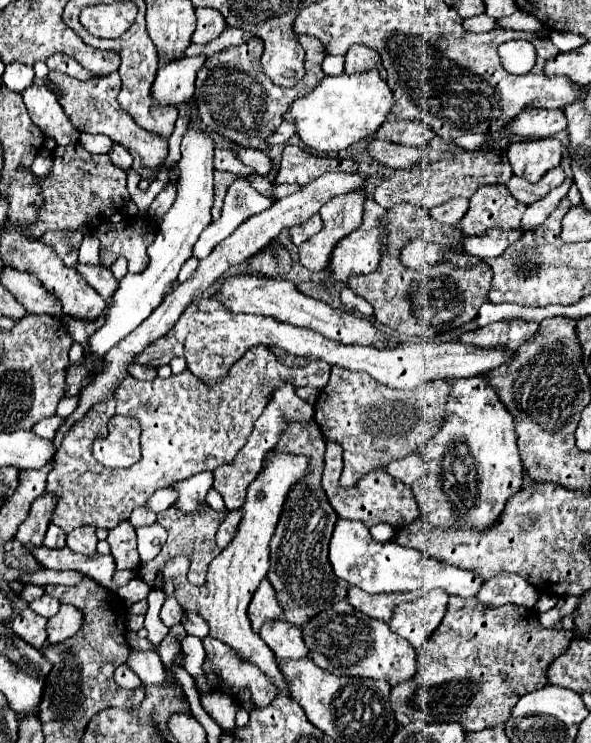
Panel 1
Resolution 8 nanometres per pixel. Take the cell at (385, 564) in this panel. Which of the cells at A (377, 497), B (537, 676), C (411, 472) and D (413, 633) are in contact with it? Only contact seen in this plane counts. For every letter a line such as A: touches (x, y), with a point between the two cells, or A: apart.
A: touches (355, 520)
B: touches (464, 596)
C: apart
D: touches (440, 588)

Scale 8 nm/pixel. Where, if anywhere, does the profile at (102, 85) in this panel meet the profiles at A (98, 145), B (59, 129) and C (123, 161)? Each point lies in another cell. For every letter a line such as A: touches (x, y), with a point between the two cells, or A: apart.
A: touches (99, 133)
B: touches (67, 115)
C: touches (122, 145)

